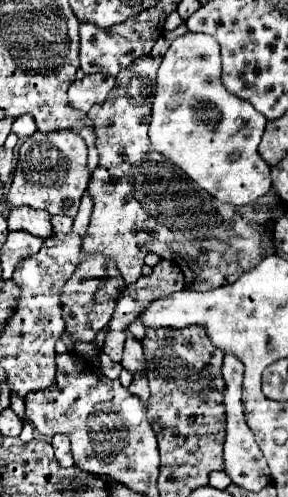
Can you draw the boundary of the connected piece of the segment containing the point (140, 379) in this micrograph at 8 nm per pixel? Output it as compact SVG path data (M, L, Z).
M133 376L133 382L129 386L129 392L137 398L141 398L143 404L147 404L149 398L149 386L147 386L147 378L145 376Z

